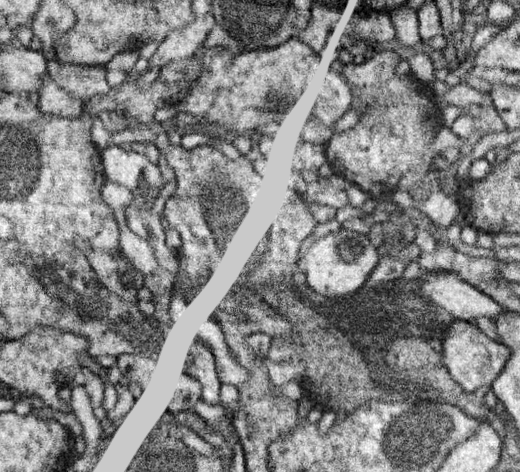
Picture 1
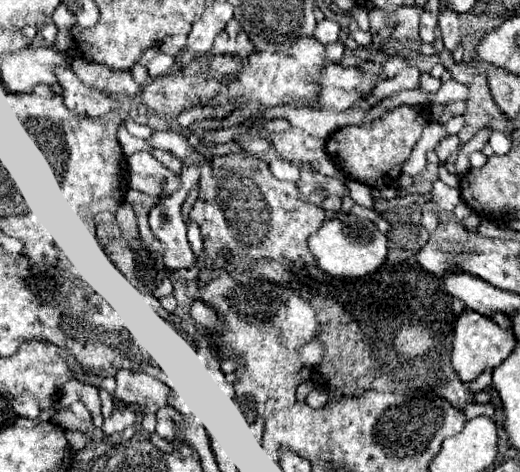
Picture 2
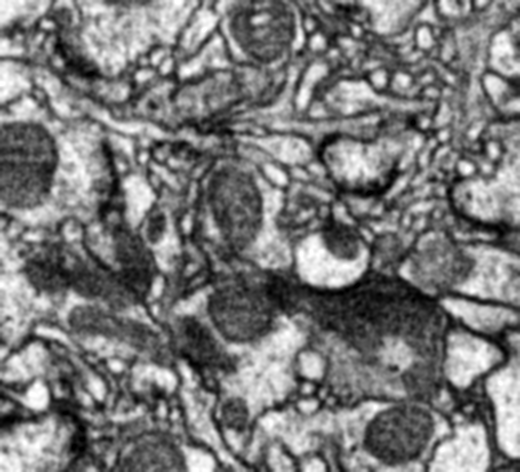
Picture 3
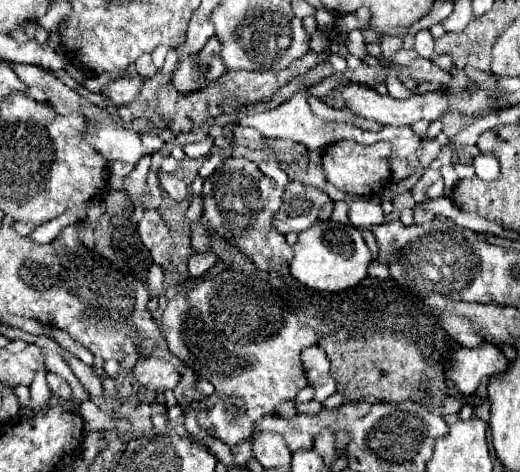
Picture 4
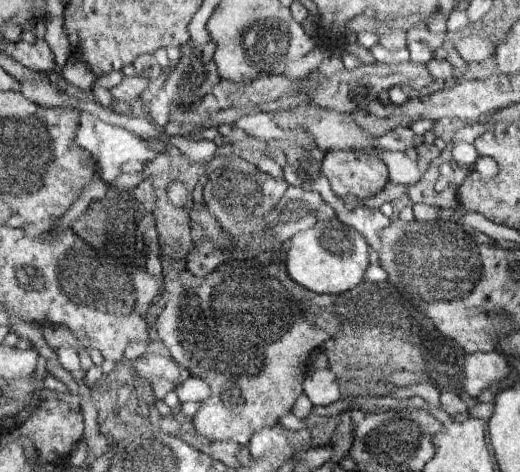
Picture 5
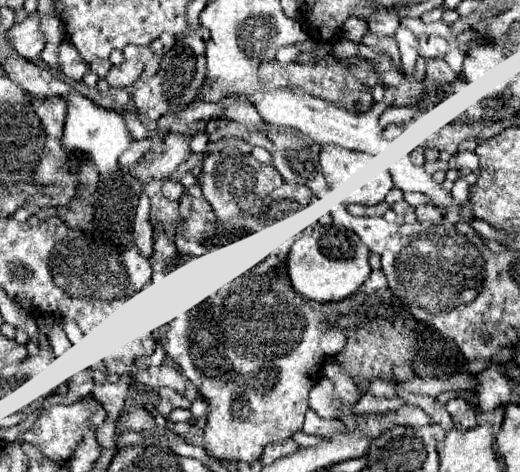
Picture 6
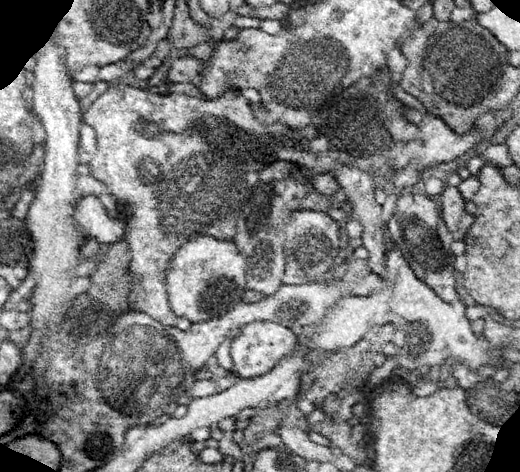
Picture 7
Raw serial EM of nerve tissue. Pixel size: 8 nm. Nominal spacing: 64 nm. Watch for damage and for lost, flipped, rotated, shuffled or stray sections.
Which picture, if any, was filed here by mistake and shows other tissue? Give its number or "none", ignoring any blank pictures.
none

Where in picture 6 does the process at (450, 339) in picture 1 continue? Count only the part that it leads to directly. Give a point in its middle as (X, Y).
(495, 390)

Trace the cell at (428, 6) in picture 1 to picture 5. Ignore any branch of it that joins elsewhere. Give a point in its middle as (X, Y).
(420, 54)

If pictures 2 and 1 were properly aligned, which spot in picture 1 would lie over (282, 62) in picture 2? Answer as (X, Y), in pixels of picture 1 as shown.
(265, 68)

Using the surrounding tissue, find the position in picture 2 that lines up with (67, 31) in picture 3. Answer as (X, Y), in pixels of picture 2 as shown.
(79, 22)

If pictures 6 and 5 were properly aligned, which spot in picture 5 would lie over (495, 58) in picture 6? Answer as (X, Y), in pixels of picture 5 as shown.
(499, 64)

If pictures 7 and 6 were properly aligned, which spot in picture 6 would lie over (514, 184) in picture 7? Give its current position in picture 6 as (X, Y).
(74, 29)

